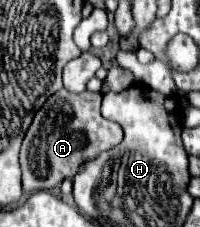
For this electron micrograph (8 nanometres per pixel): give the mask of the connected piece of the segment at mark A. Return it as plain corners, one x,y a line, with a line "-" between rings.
67,90
55,92
37,112
23,138
21,146
21,172
23,172
23,190
27,194
39,190
51,190
59,186
65,178
73,178
75,170
83,160
113,148
123,140
123,130
119,124
105,120
99,112
101,94
99,92
81,92
71,94

